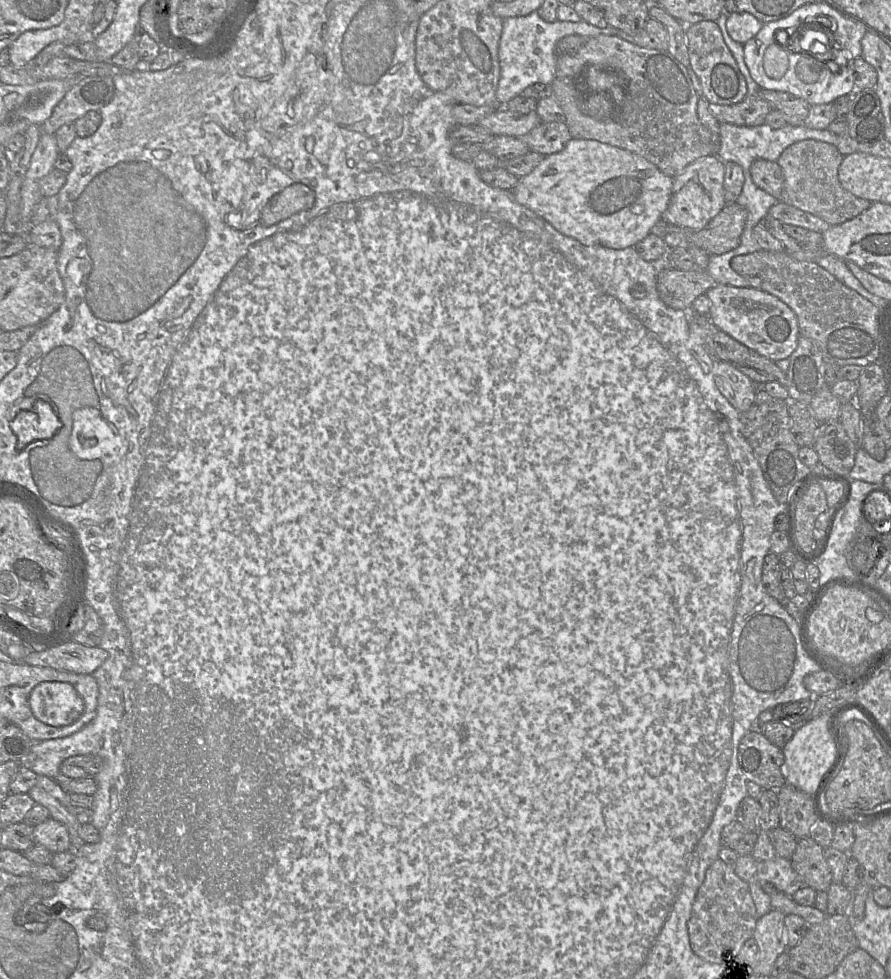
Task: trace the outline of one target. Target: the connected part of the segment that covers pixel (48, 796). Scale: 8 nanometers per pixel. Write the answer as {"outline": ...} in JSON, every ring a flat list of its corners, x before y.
{"outline":[[39,776,28,795,36,804,49,810,50,818,62,823,68,830,72,848,87,844,79,835,80,824,73,813,74,806,70,802,70,794,64,791,54,779]]}

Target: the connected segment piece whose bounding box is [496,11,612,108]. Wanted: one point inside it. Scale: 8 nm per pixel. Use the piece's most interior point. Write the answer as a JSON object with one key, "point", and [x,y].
{"point":[526,56]}

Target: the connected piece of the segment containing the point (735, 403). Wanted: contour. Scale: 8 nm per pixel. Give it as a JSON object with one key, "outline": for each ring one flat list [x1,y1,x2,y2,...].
{"outline":[[714,360,714,381,719,391,739,413,754,401,757,385,728,362]]}

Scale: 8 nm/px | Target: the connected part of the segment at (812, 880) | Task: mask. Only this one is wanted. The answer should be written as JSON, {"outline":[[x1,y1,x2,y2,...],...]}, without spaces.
{"outline":[[810,836,798,839,791,865,801,877,803,886,828,891,832,884,832,872,825,859,824,848]]}

